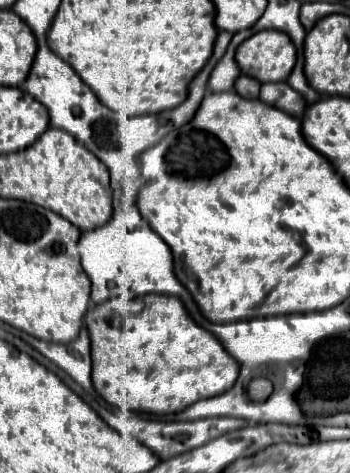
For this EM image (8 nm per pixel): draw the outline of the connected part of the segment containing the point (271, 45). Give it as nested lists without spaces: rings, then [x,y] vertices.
[[[266,29],[238,47],[236,61],[244,75],[250,75],[260,83],[286,81],[296,65],[296,47],[286,33]]]

